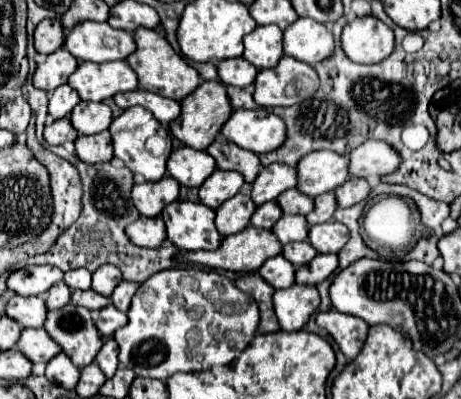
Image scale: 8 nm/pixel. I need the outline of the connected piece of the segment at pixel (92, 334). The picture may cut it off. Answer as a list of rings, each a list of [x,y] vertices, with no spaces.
[[[67,304],[59,310],[49,310],[45,330],[77,368],[91,364],[103,344],[91,312],[73,304]]]

